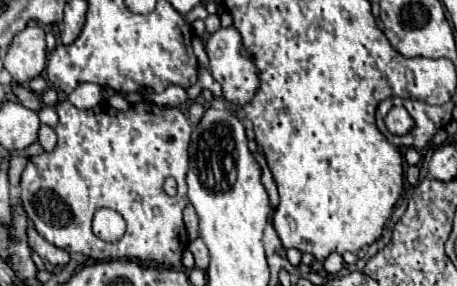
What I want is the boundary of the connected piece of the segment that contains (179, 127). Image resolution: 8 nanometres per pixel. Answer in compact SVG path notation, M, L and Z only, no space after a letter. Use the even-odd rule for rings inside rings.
M61 99L59 105L55 107L57 115L59 115L59 123L55 127L57 131L57 145L53 151L49 153L43 153L43 155L37 155L37 157L31 157L27 161L27 167L21 175L21 201L23 201L23 209L27 213L27 217L33 221L35 229L53 245L69 251L69 253L83 253L87 257L93 257L93 259L131 259L131 261L145 261L145 259L153 259L157 263L163 263L163 265L169 265L169 267L179 267L181 265L181 255L189 243L187 239L187 231L185 231L185 225L183 225L183 207L189 203L187 199L187 183L185 183L185 177L187 177L187 169L189 169L189 155L188 148L191 138L191 123L180 108L177 107L159 107L155 103L149 103L149 101L141 101L141 103L135 103L129 107L129 111L117 111L117 109L111 109L107 103L101 103L93 109L77 109L71 101L67 99ZM165 177L175 177L177 181L177 195L175 197L169 197L165 191L163 191L163 181ZM101 207L109 207L109 209L115 209L119 211L119 215L125 219L127 223L127 231L125 235L115 241L115 243L107 243L107 241L101 241L99 237L93 235L91 231L91 221L93 221L93 213Z

